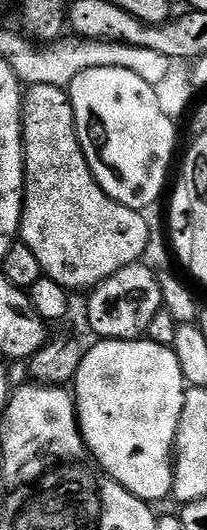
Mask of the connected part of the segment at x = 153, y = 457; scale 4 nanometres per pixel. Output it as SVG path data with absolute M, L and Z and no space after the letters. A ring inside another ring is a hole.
M149 338L134 340L108 340L99 339L80 362L80 370L74 375L72 381L72 395L74 405L78 407L78 428L82 431L82 440L89 448L91 456L94 457L99 468L109 474L120 486L124 486L133 496L147 502L162 500L169 497L174 490L174 440L178 437L178 423L180 414L184 410L184 398L186 397L187 383L184 374L180 370L180 362L176 358L173 347L157 344Z

